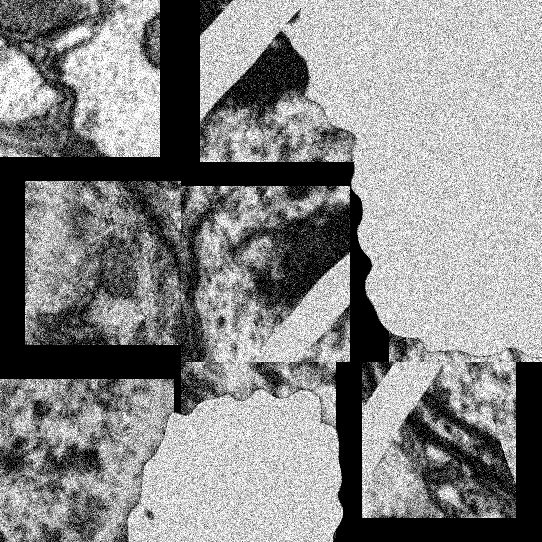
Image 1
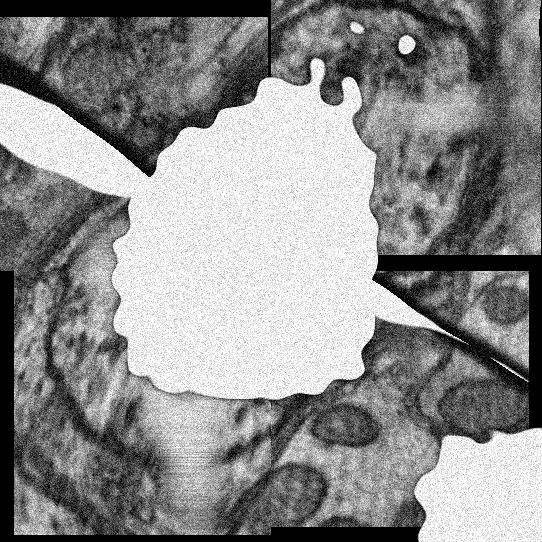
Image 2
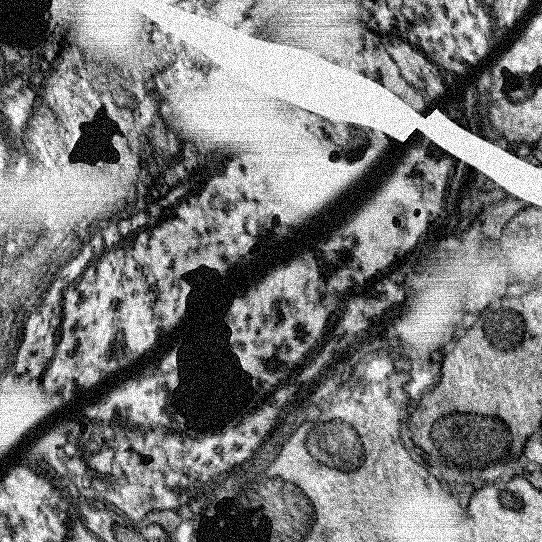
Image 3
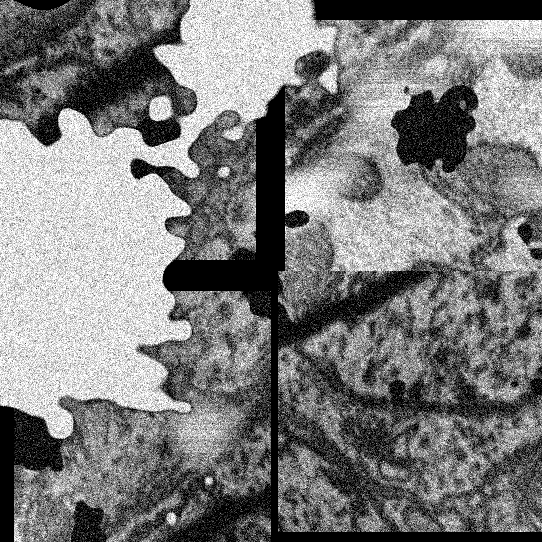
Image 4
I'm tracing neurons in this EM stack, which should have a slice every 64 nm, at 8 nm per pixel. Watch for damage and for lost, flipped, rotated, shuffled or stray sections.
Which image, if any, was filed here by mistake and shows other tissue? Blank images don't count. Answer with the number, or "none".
none

